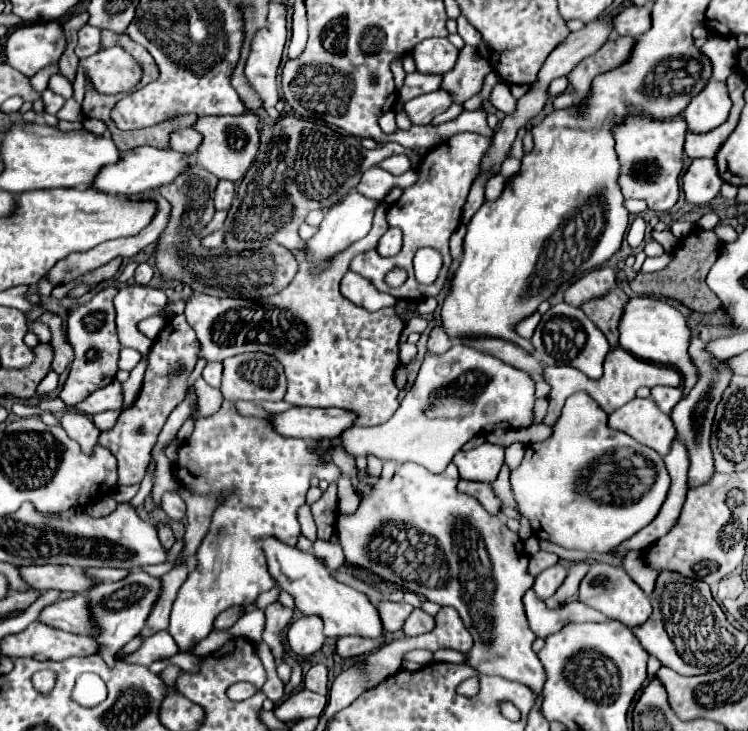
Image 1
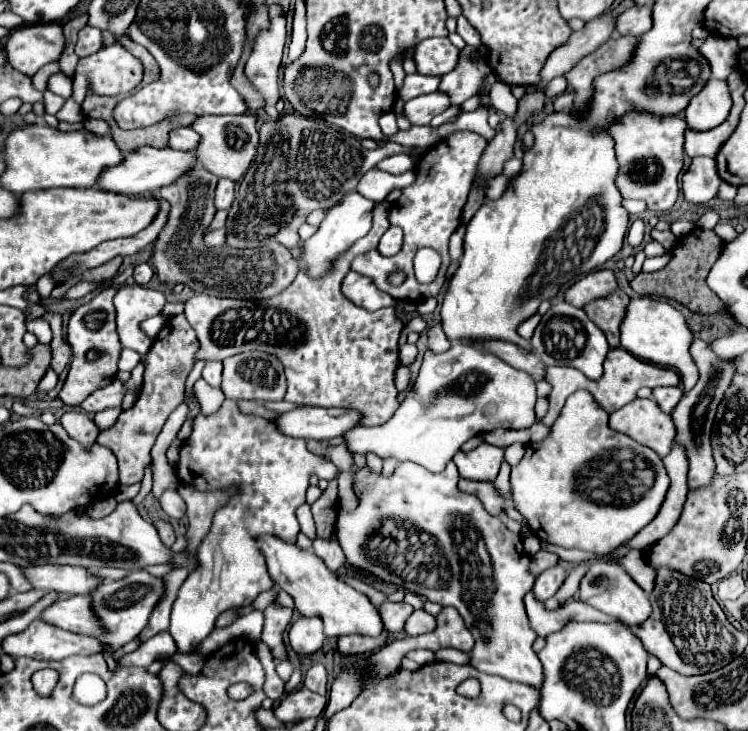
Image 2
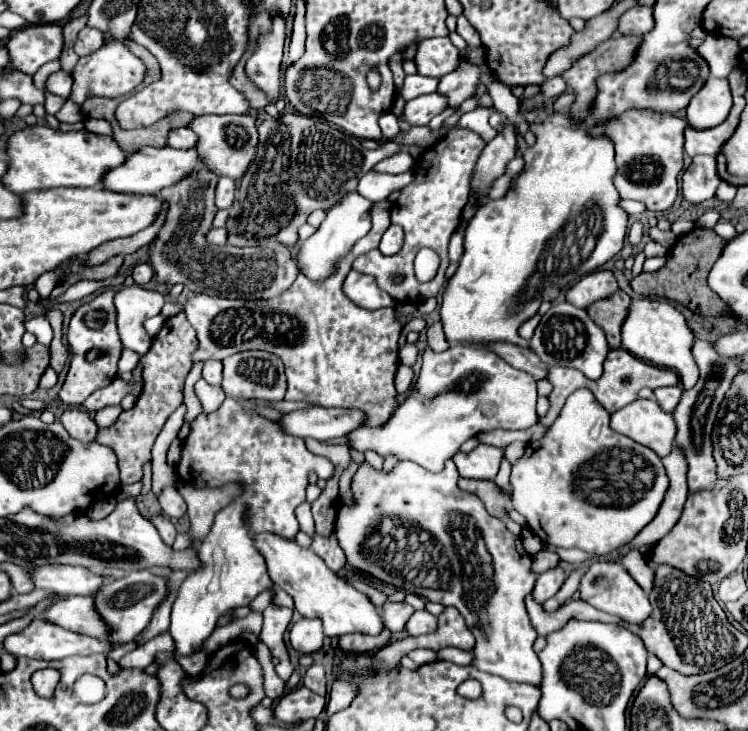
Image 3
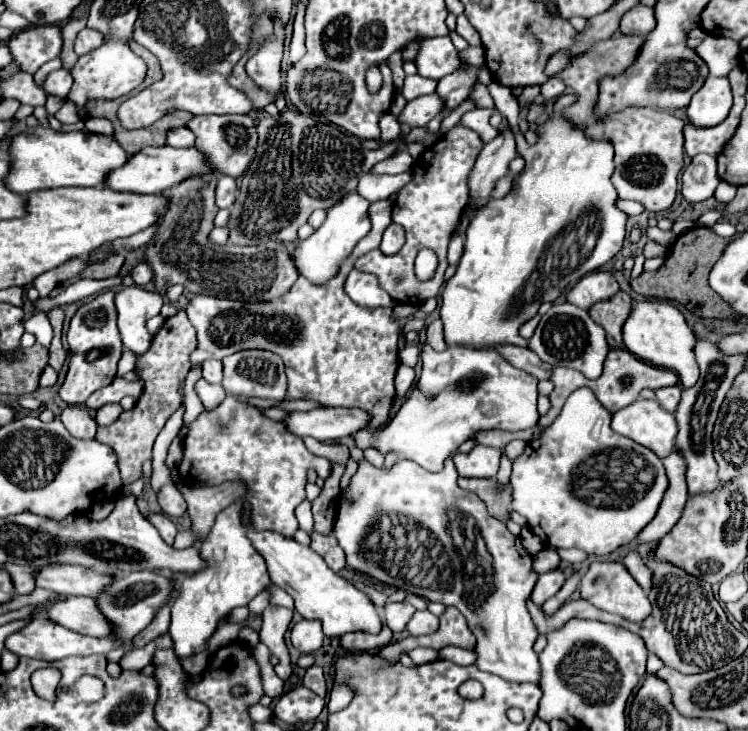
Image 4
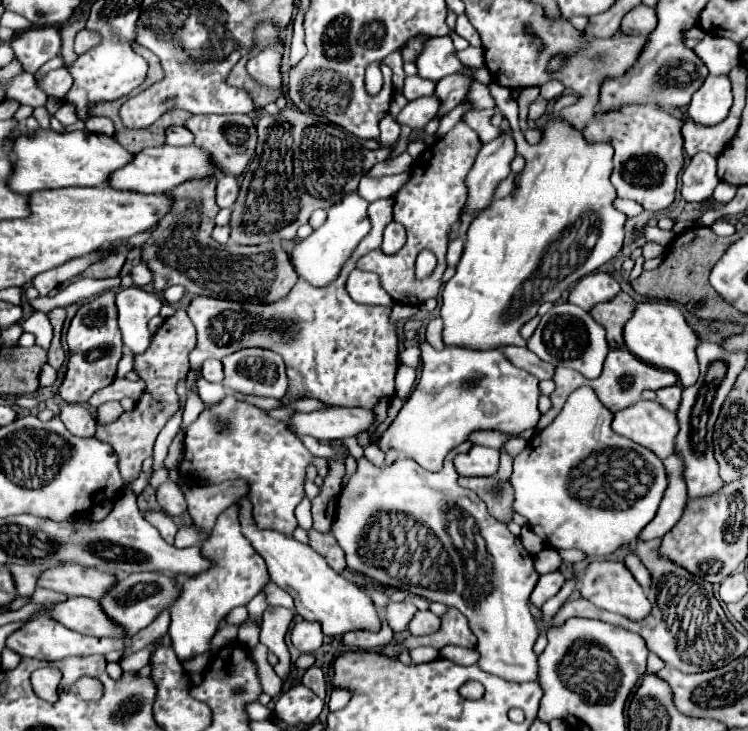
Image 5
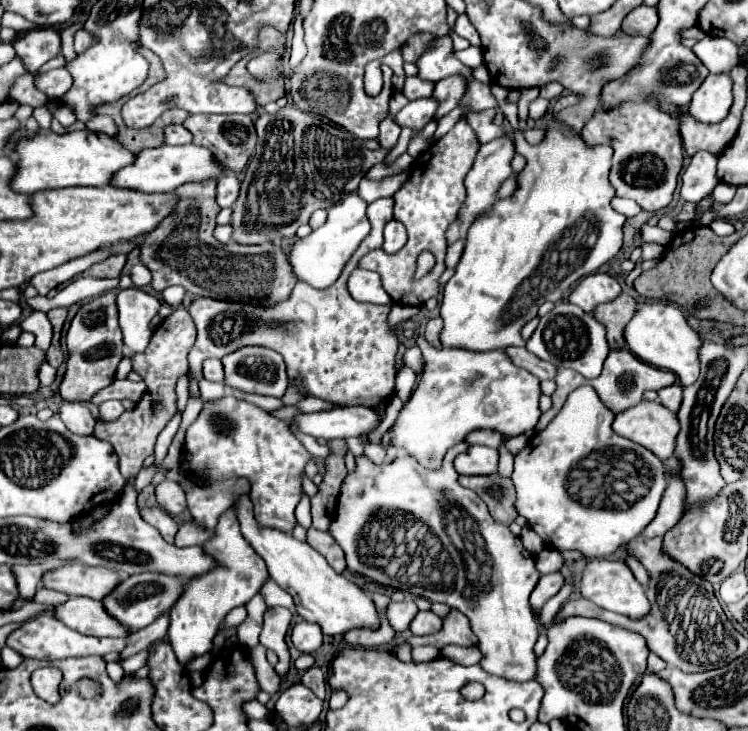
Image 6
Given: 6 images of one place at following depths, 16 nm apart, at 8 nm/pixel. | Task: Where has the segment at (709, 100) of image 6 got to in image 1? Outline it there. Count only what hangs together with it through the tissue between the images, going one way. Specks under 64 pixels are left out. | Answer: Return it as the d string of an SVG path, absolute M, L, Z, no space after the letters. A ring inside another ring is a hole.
M710 80L708 86L698 96L694 96L688 108L684 110L684 120L688 124L688 130L696 134L712 132L714 128L724 124L730 106L732 102L728 98L726 84Z

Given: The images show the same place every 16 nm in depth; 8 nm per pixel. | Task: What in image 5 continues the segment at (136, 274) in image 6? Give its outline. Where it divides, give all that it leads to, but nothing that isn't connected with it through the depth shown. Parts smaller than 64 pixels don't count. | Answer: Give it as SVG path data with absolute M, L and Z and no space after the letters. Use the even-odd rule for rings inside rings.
M144 262L136 264L136 266L132 268L130 276L132 276L132 280L134 280L136 286L146 286L148 282L152 282L152 270L150 270Z

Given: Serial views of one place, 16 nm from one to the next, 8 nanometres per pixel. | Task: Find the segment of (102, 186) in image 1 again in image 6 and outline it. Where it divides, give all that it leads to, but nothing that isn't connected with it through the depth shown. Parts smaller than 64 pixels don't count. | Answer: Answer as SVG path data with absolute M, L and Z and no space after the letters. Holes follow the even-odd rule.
M162 144L158 148L142 150L132 164L124 166L122 170L118 170L112 176L110 186L124 188L124 190L126 188L138 190L138 192L170 192L170 190L178 188L180 184L196 182L196 180L204 180L204 178L218 178L220 174L224 174L224 170L216 164L216 160L212 158L212 154L206 148L200 148L196 144L186 144L186 146Z

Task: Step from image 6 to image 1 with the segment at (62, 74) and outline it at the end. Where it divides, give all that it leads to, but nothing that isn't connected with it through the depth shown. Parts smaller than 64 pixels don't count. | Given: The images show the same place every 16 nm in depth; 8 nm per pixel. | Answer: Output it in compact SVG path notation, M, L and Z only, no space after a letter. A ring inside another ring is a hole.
M54 74L52 78L50 78L50 84L48 84L54 92L60 92L60 88L64 90L64 98L70 98L72 96L72 86L70 86L70 82L62 76L62 74Z

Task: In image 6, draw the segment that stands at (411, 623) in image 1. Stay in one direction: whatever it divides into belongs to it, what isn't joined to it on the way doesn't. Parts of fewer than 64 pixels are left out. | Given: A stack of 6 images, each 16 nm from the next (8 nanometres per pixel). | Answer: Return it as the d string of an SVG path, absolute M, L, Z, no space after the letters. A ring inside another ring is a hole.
M418 612L414 620L410 622L410 632L414 636L424 636L424 634L434 634L438 632L442 624L442 618L436 616L434 612Z

